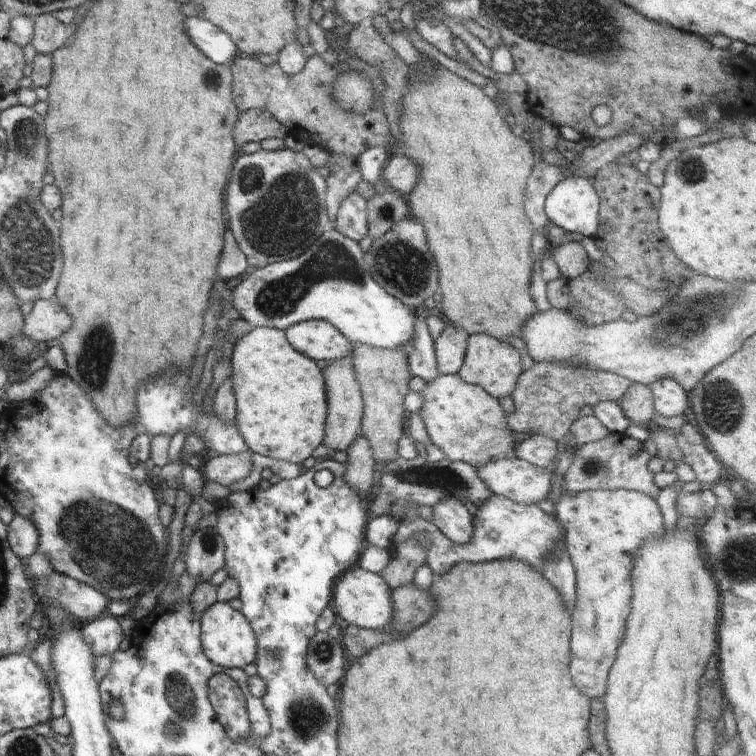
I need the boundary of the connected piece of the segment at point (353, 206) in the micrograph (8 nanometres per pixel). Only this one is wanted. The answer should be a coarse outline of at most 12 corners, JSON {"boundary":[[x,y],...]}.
{"boundary":[[354,191],[334,227],[357,243],[368,234],[367,200]]}

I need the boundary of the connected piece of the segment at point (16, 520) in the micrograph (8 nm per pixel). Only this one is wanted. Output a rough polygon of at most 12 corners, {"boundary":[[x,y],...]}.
{"boundary":[[15,512],[8,524],[11,549],[20,558],[37,552],[33,522]]}

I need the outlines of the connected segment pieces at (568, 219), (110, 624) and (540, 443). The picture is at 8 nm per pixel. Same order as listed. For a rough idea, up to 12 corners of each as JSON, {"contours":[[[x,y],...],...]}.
{"contours":[[[566,176],[544,212],[566,232],[593,237],[599,196],[590,180]],[[105,613],[81,634],[95,661],[118,650],[124,638],[119,618]],[[544,435],[519,439],[515,456],[550,468],[557,441]]]}

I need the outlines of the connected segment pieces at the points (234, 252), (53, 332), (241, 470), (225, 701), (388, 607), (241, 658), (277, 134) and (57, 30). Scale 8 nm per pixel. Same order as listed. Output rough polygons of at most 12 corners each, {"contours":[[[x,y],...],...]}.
{"contours":[[[229,228],[217,276],[234,283],[249,271],[244,253]],[[54,299],[34,302],[23,333],[50,342],[72,326]],[[253,452],[214,456],[200,471],[230,486],[250,475]],[[224,673],[208,681],[226,734],[251,737],[244,692]],[[358,565],[336,580],[333,604],[342,620],[384,629],[392,589]],[[220,601],[201,614],[201,645],[231,669],[254,662],[256,635]],[[250,109],[239,113],[234,142],[285,139],[287,128],[272,112]],[[52,13],[34,17],[31,44],[52,56],[66,42],[66,26]]]}

